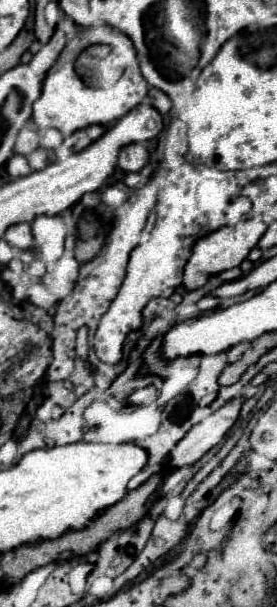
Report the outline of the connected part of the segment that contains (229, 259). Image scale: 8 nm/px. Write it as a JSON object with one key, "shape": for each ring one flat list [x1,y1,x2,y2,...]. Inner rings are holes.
{"shape":[[241,223,235,227,223,227,195,243,193,255,191,255,189,263,185,265,185,275,183,275,183,287,187,291,195,291,195,289,203,287,213,275,233,269,233,267,239,267,247,259,249,251,257,245,261,235,259,235,259,231,243,231,245,225,249,225,249,223]]}

